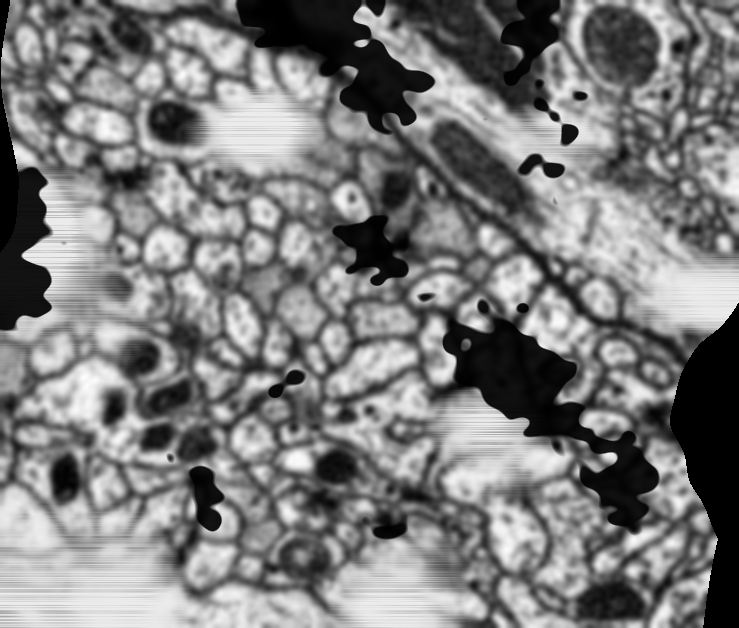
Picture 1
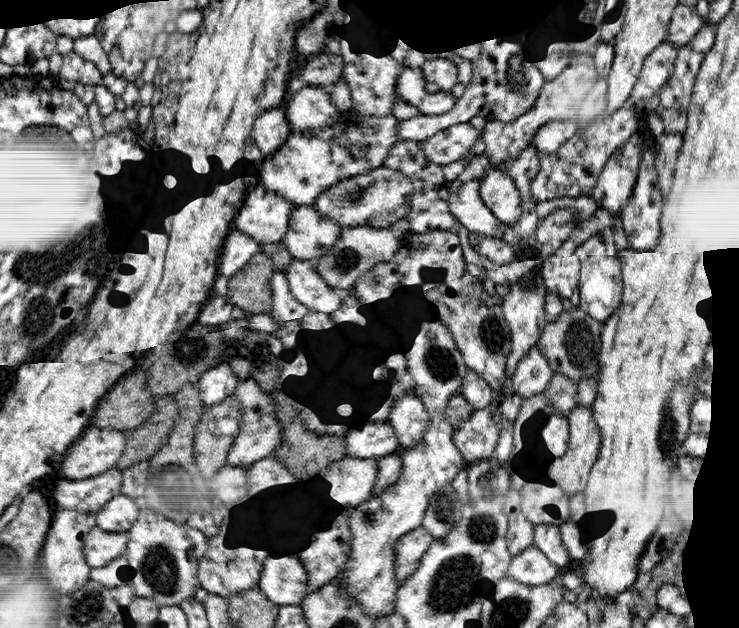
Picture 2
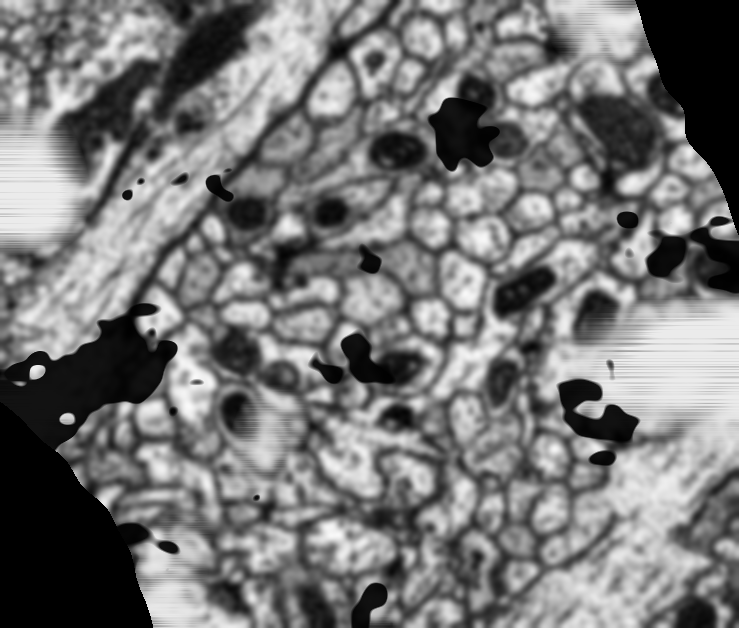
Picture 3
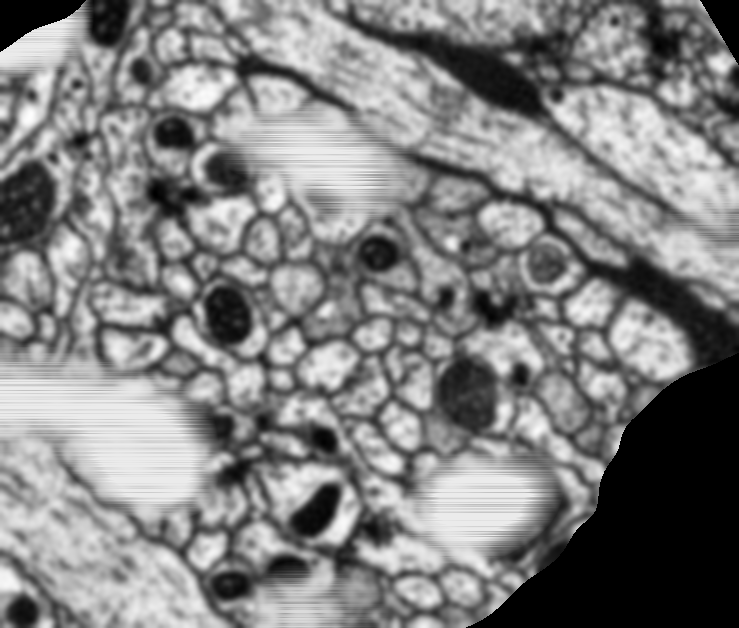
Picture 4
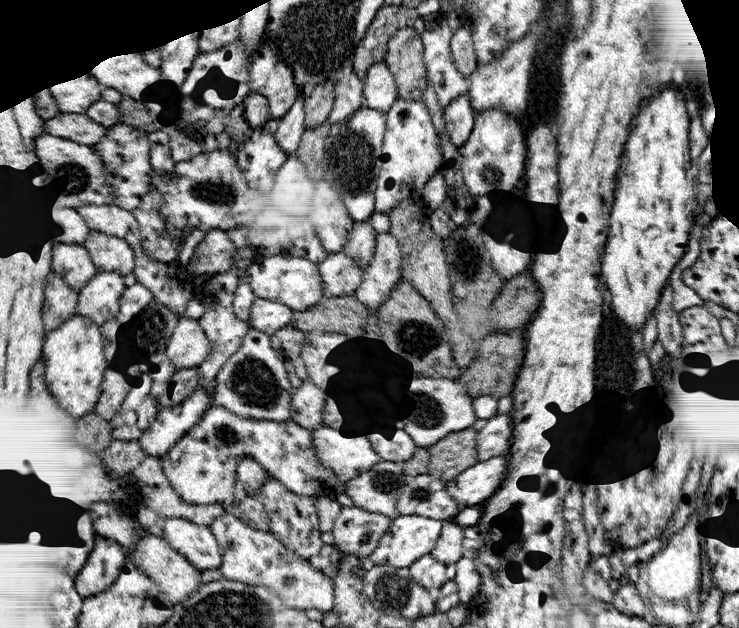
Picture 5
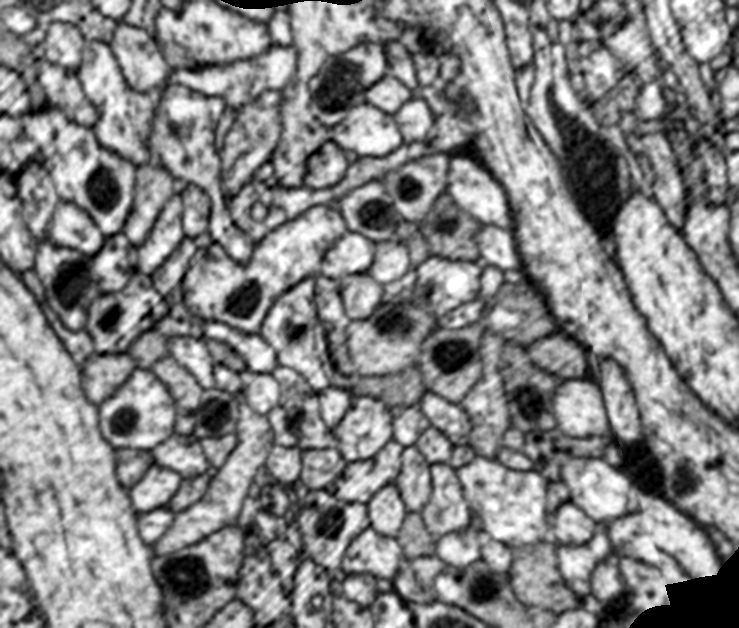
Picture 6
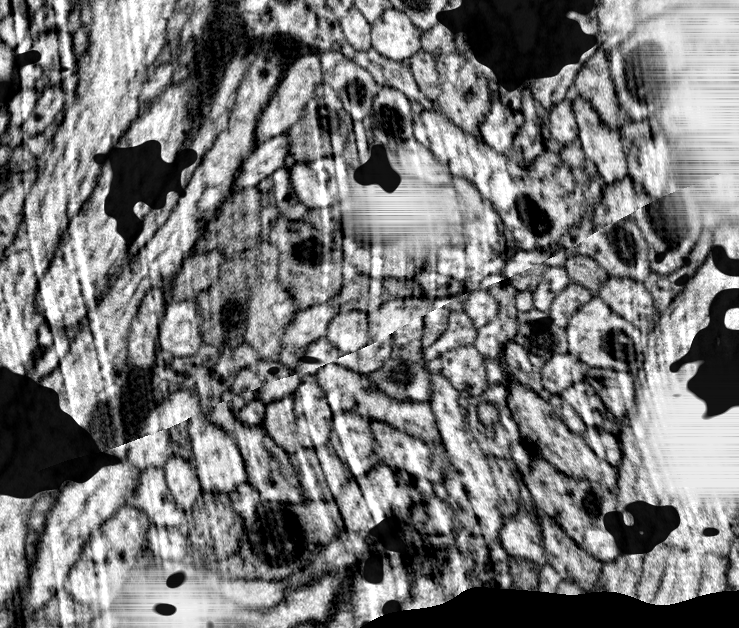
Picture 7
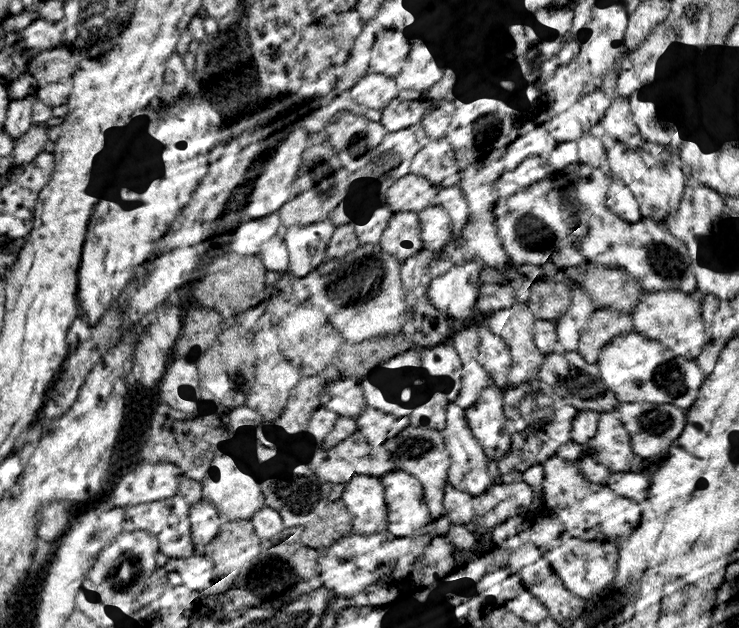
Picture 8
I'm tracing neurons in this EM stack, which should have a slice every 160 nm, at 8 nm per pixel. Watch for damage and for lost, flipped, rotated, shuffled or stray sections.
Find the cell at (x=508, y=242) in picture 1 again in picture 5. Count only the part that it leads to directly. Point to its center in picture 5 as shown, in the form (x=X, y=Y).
(x=494, y=438)

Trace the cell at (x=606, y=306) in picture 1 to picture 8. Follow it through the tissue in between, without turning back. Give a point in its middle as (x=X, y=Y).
(x=377, y=93)

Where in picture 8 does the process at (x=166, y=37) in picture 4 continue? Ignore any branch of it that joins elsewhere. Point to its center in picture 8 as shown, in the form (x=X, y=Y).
(x=389, y=51)

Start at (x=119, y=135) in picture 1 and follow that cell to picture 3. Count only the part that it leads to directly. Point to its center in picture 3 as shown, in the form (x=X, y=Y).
(x=538, y=87)

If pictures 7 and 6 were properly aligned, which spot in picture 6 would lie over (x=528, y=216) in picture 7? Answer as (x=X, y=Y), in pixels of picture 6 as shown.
(x=248, y=301)

